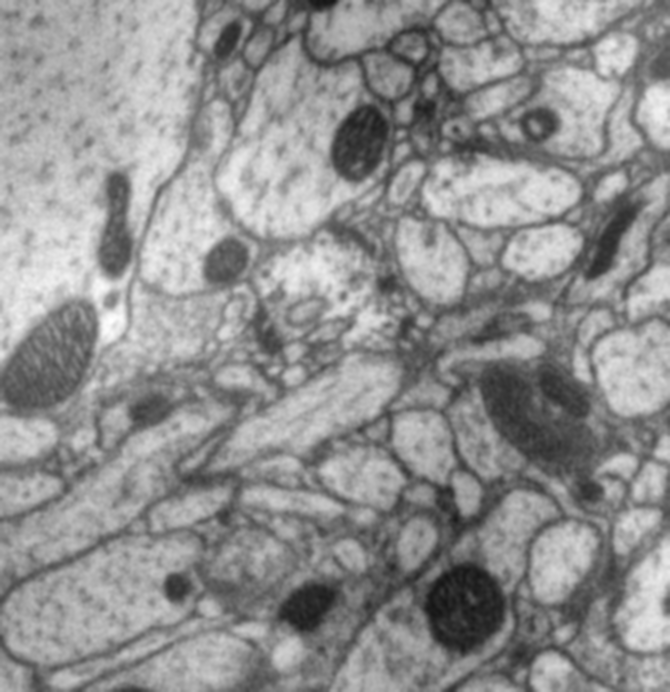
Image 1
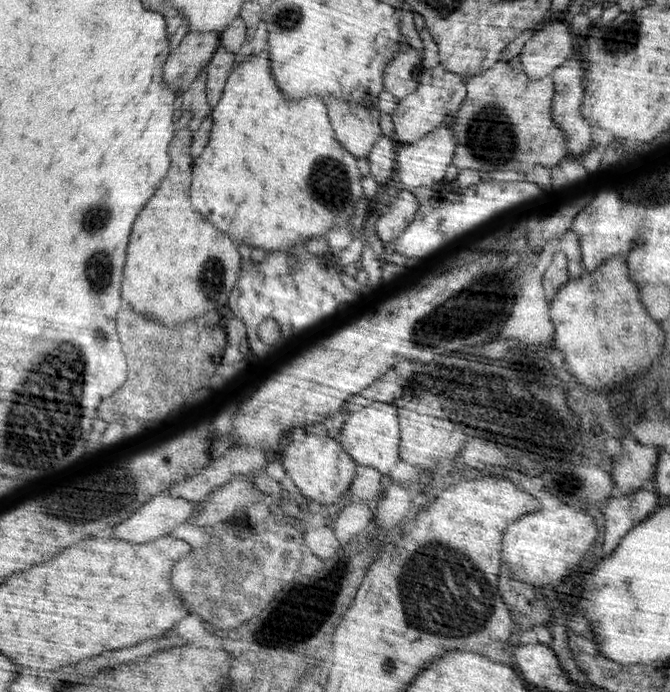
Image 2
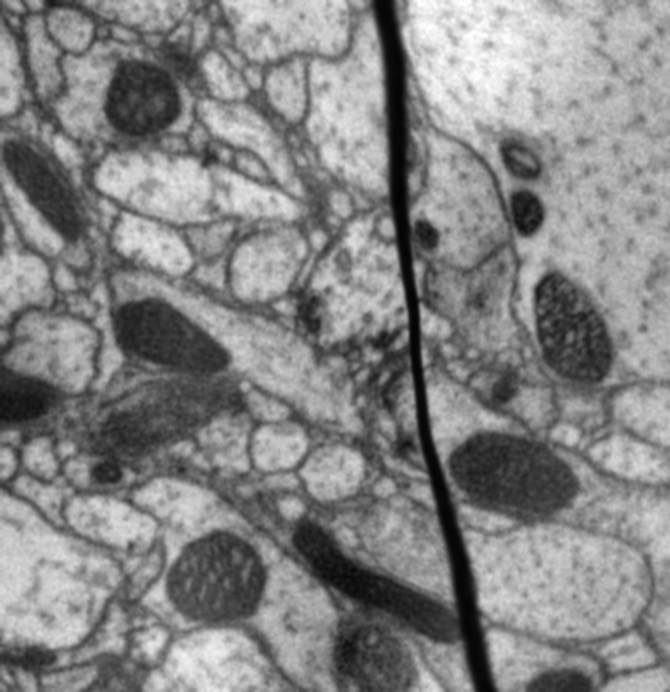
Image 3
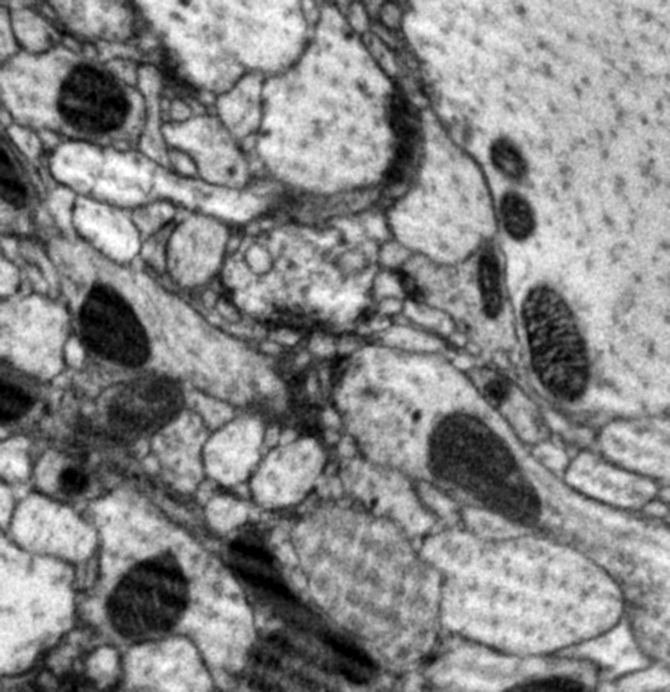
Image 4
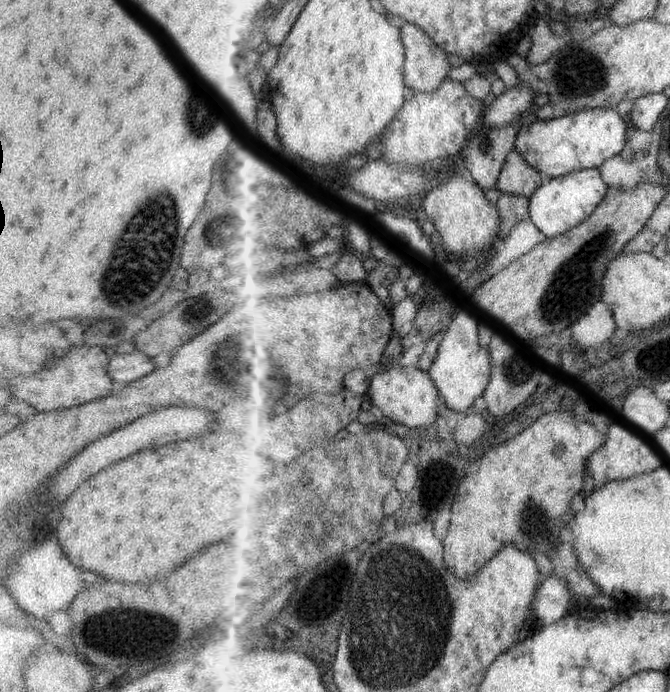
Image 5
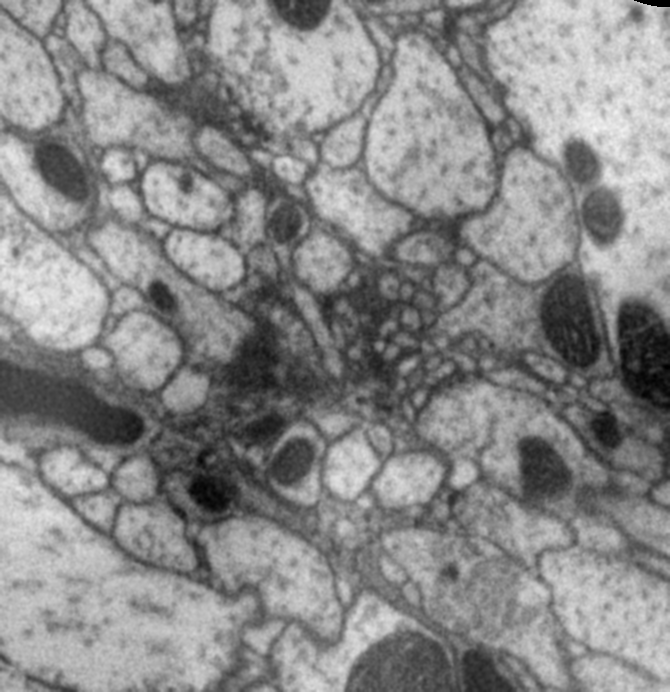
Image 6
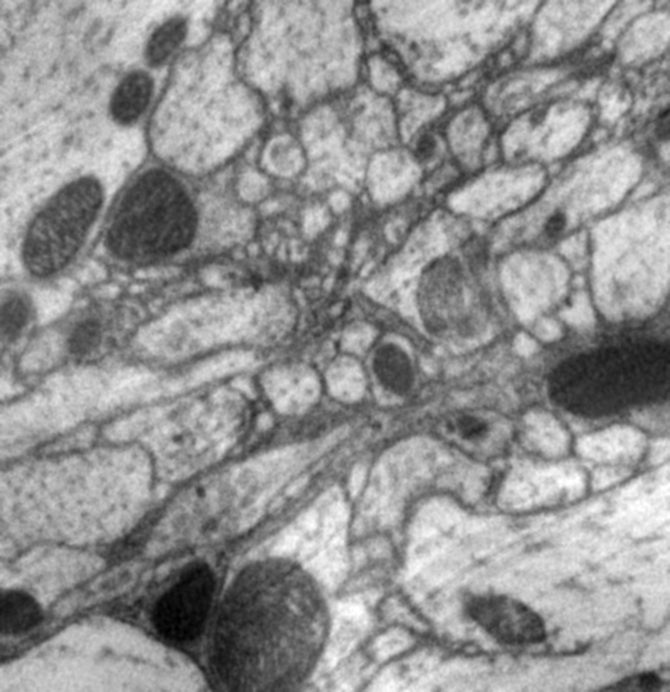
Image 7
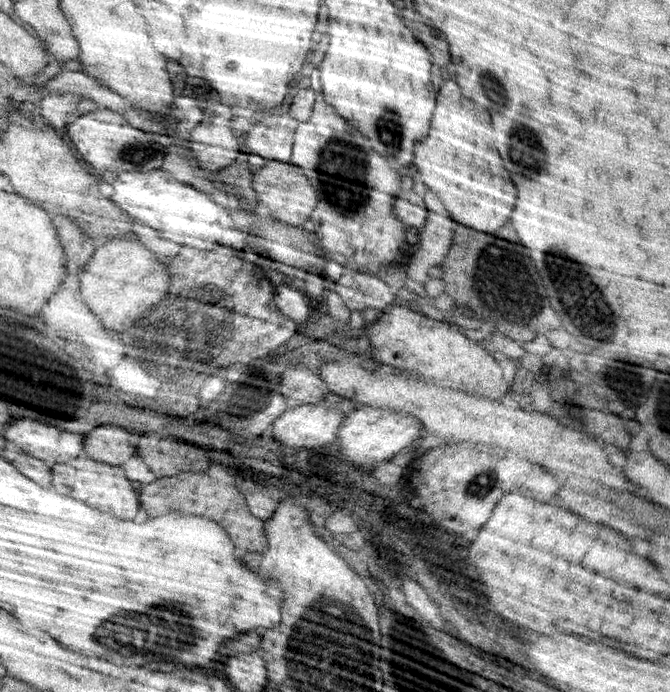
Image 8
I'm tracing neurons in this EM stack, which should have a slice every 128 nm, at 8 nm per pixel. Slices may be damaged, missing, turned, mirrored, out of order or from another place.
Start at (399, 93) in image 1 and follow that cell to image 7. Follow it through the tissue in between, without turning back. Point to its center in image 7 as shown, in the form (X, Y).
(385, 79)

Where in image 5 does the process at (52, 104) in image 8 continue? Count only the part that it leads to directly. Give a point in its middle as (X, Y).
(645, 113)

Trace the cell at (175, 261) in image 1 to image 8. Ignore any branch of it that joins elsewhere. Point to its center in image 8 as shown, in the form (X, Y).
(459, 162)

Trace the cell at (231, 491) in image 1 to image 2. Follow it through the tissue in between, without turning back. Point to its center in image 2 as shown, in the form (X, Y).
(163, 512)

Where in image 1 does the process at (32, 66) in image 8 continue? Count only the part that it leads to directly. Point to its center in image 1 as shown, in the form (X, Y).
(566, 123)

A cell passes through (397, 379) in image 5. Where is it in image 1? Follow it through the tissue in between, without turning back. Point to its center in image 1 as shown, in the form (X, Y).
(369, 475)

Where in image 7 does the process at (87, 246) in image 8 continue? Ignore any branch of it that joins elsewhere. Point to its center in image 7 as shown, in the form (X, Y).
(575, 250)

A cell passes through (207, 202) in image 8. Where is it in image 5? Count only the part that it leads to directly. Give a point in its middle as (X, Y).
(555, 209)

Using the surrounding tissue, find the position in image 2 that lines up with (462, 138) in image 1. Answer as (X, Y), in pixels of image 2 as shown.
(431, 184)

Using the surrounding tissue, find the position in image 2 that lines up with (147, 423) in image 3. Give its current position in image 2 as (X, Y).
(497, 410)

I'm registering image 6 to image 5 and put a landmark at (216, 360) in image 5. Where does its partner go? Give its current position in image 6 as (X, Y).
(582, 487)

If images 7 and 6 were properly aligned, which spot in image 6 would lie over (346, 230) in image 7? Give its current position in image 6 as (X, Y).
(372, 306)

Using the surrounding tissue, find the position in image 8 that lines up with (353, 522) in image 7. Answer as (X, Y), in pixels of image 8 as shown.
(263, 556)

